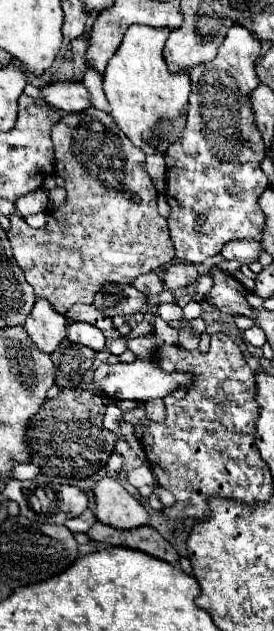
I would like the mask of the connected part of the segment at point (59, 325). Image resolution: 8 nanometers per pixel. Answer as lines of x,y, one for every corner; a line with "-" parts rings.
40,298
36,300
30,316
26,318
24,330
42,352
52,354
66,338
66,318

